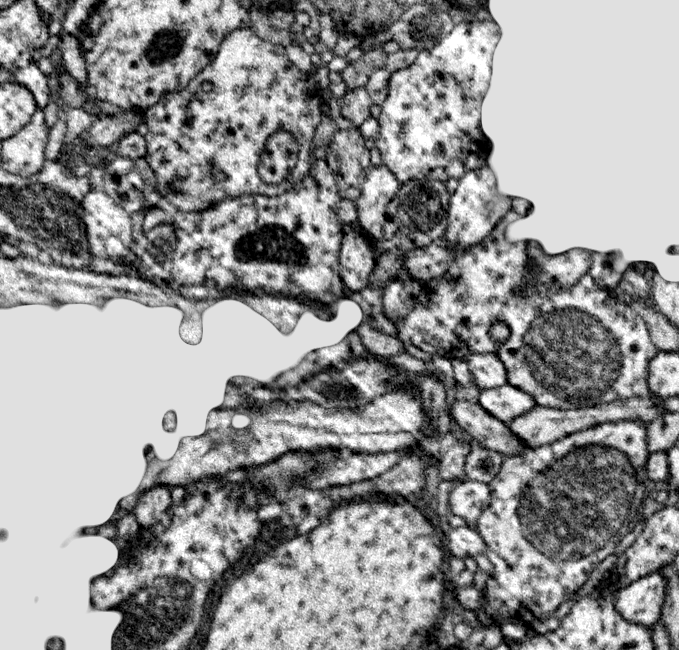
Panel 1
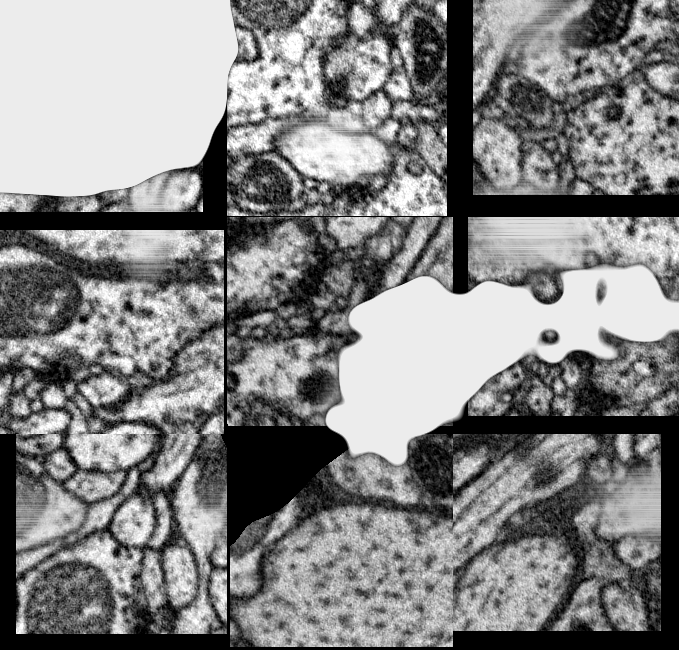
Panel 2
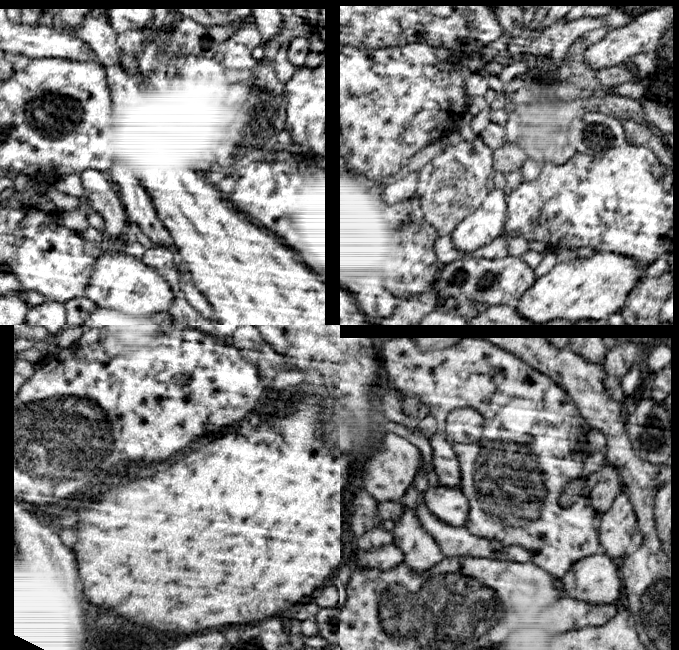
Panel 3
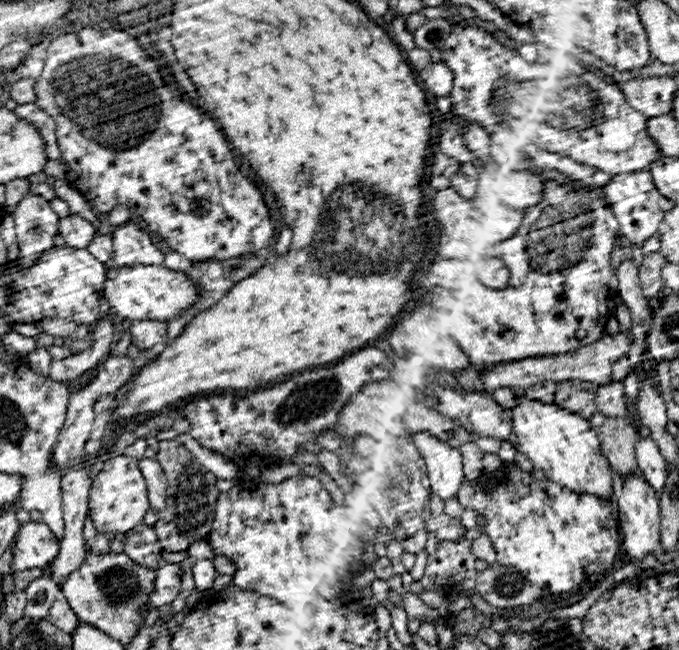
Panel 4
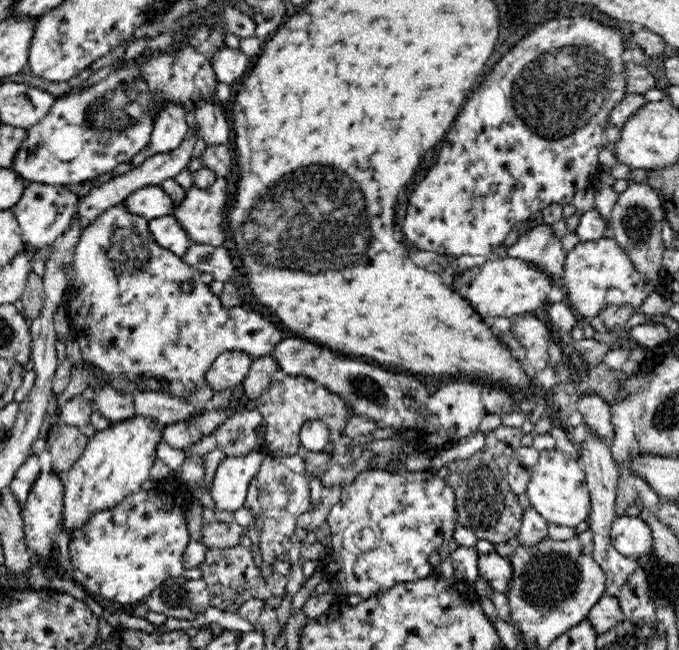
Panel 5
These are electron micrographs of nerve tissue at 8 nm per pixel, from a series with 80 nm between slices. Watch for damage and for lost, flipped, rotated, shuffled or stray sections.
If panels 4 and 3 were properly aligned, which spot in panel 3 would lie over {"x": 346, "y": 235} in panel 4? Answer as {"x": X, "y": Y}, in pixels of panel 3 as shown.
{"x": 334, "y": 408}

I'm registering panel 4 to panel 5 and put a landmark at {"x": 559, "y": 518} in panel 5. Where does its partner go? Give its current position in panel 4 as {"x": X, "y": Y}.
{"x": 115, "y": 527}

